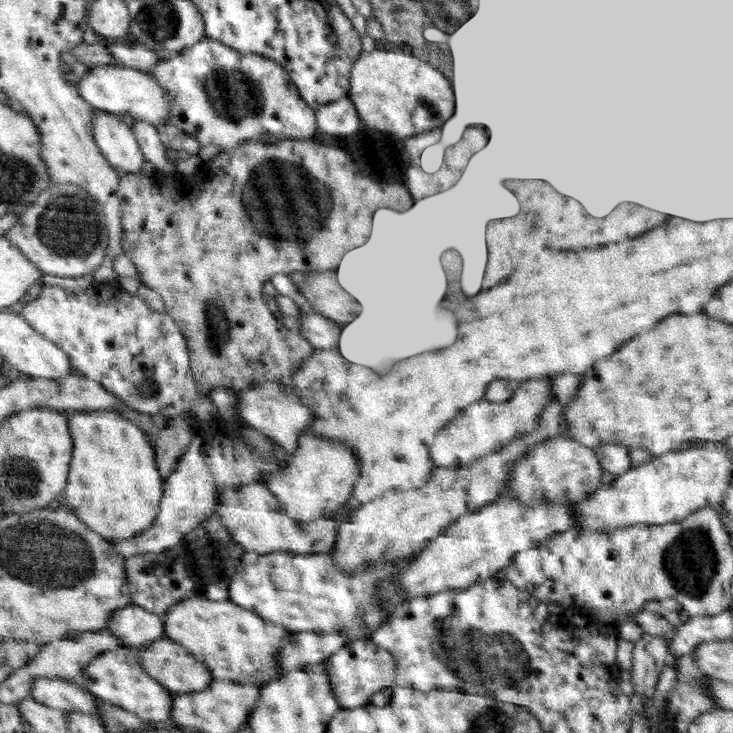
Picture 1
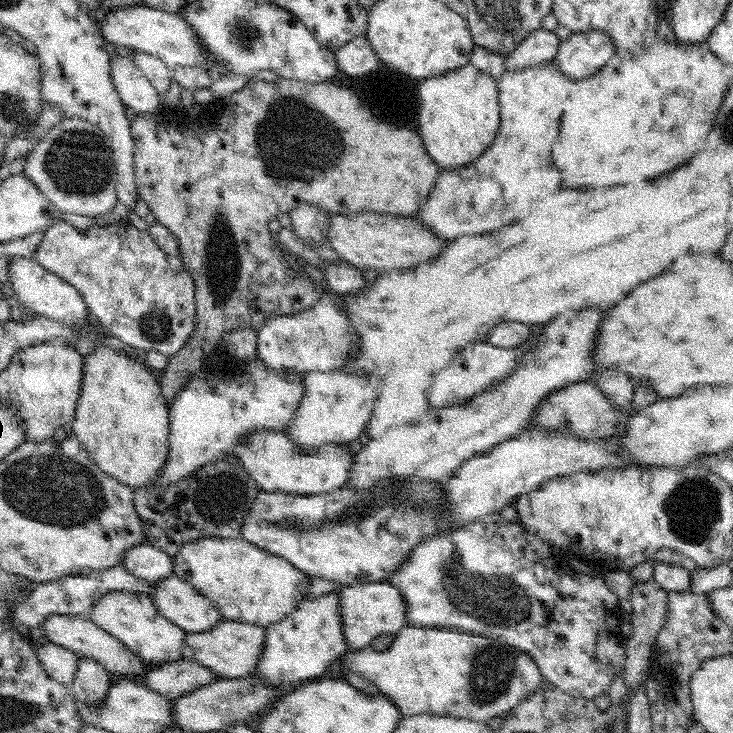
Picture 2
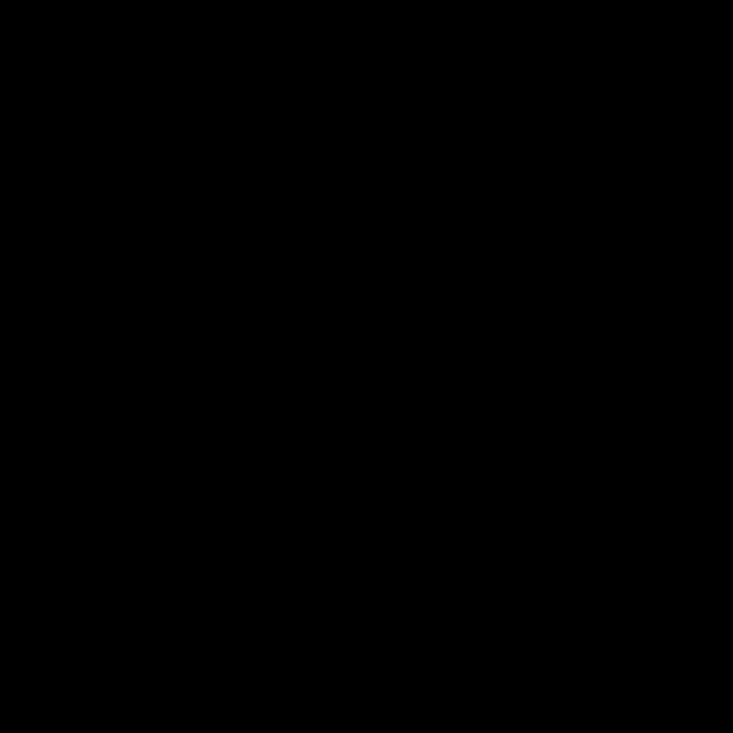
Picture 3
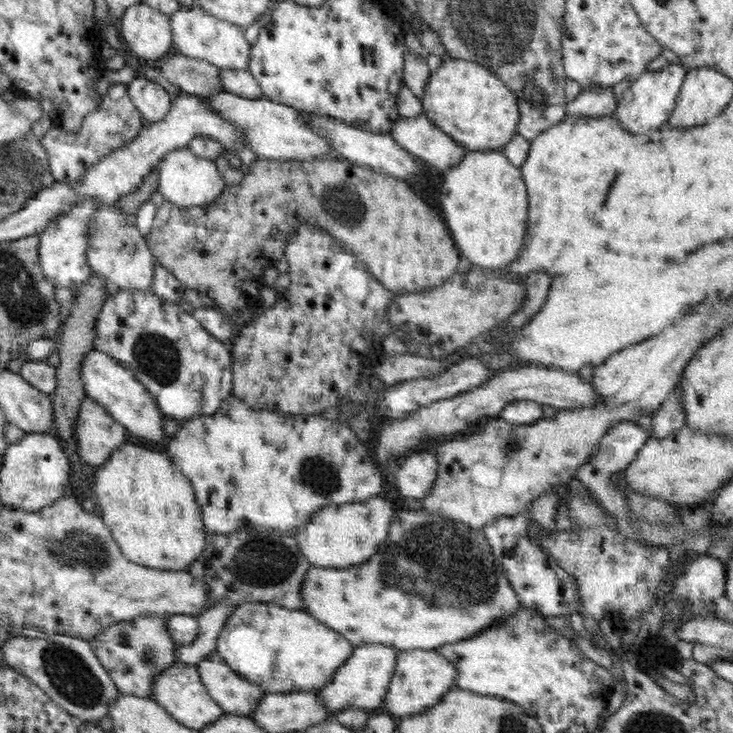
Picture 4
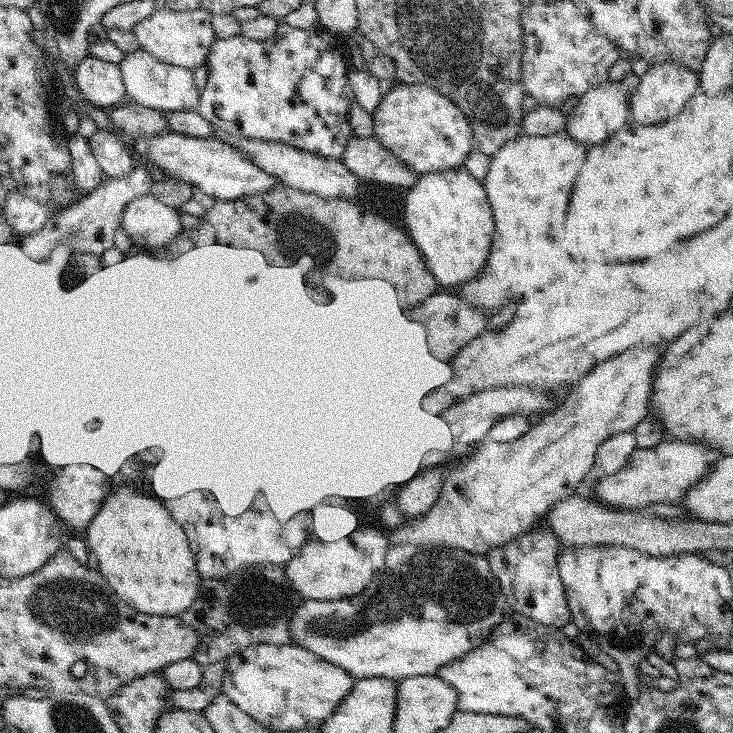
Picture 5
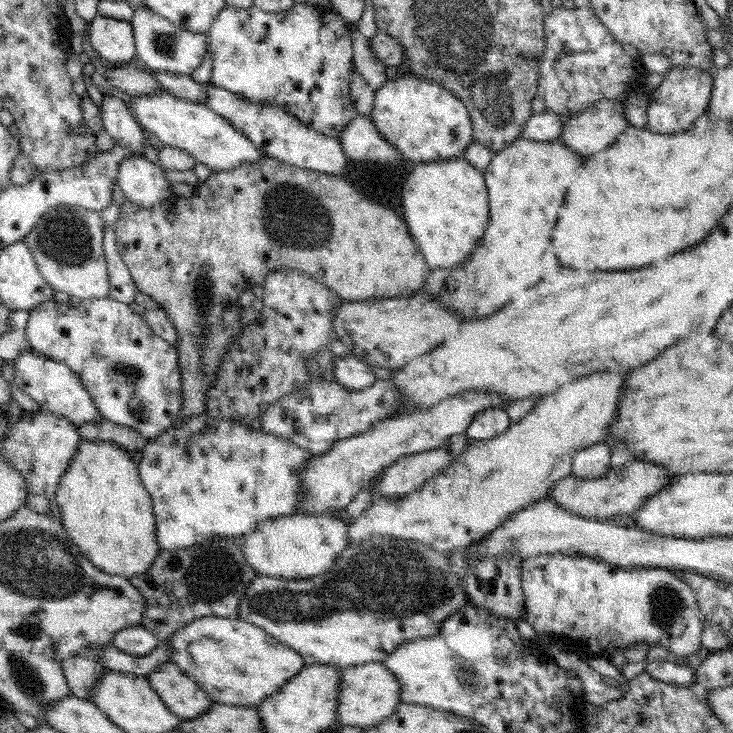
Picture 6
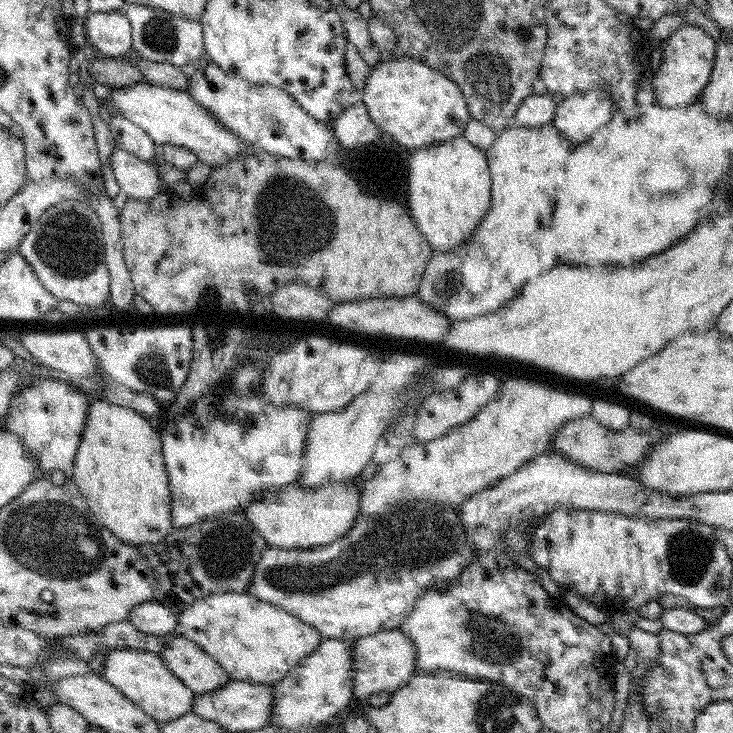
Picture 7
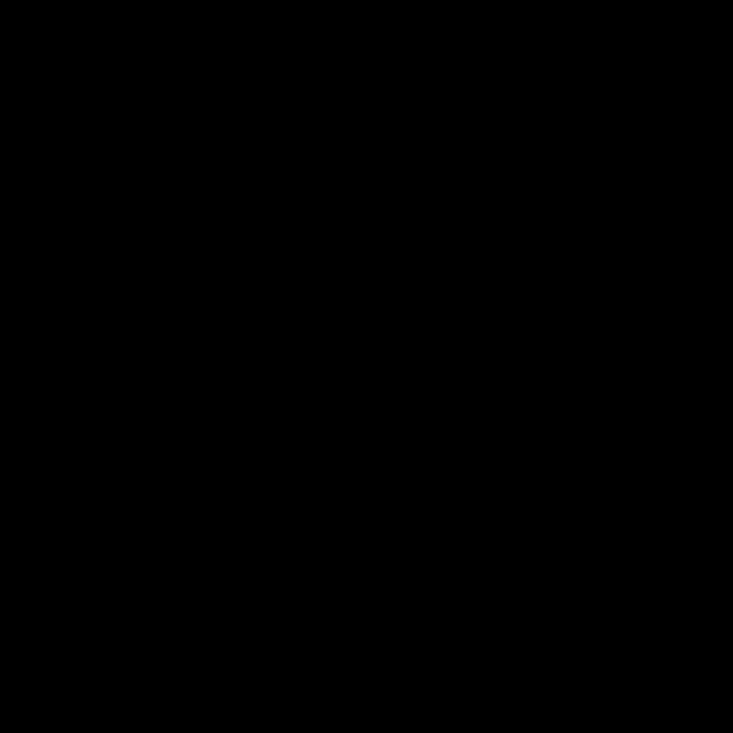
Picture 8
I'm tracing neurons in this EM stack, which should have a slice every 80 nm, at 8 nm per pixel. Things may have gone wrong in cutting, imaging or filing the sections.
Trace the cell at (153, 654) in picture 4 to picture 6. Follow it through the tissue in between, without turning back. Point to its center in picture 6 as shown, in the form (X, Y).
(83, 672)

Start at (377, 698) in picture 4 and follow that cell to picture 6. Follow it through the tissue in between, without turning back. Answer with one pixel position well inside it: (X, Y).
(309, 703)

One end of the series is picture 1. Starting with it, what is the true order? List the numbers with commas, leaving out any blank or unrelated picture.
1, 2, 7, 6, 5, 4

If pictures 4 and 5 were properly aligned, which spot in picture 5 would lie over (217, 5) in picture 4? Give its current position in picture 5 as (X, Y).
(167, 51)

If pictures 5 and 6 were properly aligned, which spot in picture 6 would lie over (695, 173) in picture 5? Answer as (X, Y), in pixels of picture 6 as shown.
(696, 188)

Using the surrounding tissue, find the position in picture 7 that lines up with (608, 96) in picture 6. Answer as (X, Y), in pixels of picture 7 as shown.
(608, 72)

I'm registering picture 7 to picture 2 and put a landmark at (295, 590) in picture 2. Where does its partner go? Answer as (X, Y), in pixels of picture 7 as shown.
(294, 646)

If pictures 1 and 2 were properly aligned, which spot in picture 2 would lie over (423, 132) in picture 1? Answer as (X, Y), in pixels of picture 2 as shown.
(433, 73)

